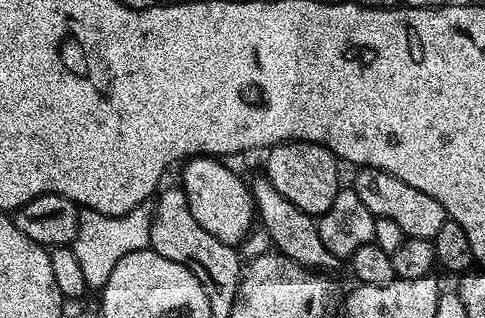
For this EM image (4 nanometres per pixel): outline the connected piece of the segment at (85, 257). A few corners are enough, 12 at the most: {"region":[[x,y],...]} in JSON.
{"region":[[152,210],[81,211],[71,246],[90,289],[149,247]]}

